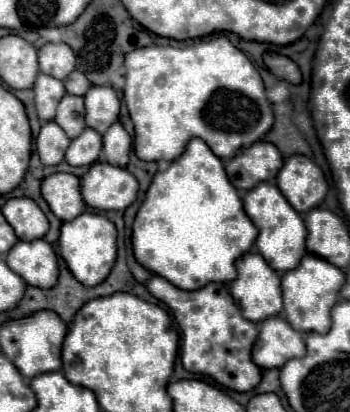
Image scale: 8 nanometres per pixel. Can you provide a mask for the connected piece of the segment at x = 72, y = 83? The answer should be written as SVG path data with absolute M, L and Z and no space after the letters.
M75 71L71 73L71 77L67 77L67 81L63 81L67 93L71 95L85 95L87 89L91 87L91 83L87 81L87 77L81 73L81 71Z

